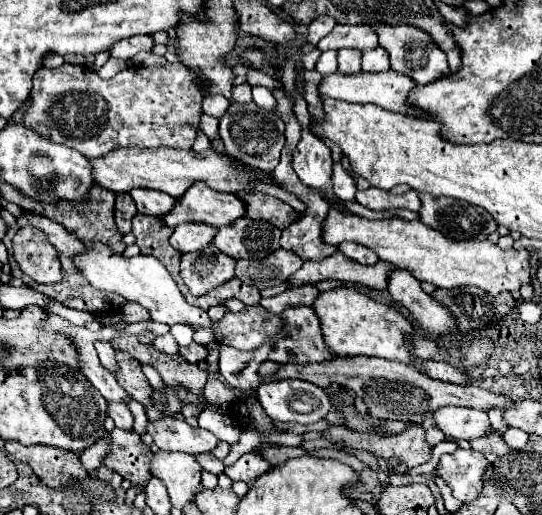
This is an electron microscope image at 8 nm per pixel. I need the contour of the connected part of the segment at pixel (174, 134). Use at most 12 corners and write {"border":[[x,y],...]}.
{"border":[[181,62],[39,68],[25,126],[99,158],[191,150],[203,94]]}

